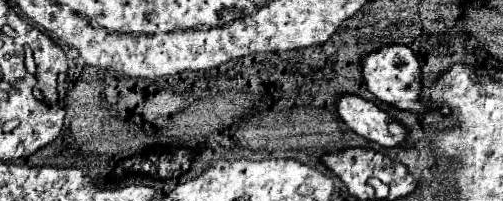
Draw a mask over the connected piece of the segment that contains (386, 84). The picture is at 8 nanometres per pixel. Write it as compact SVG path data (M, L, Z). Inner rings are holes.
M393 44L393 46L383 46L379 52L369 54L361 60L363 66L363 78L369 86L369 90L383 102L389 104L393 108L399 110L407 110L407 112L415 112L415 114L425 114L429 112L423 104L421 104L421 90L423 90L423 82L421 82L421 64L417 60L417 56L413 54L411 48L403 46L403 44Z

